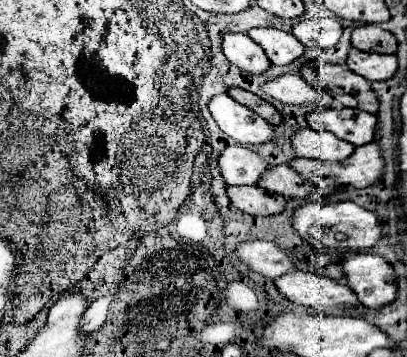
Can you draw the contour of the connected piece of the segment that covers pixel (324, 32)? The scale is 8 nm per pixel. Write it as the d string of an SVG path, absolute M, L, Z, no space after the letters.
M317 18L317 20L303 20L293 26L293 36L303 42L307 48L323 46L333 48L343 32L343 24L333 18Z

